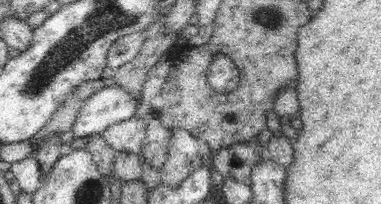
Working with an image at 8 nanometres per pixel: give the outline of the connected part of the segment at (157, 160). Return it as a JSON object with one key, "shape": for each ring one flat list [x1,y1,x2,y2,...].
{"shape":[[157,116,152,117,149,127,146,129,146,138,143,141,143,147,141,147,142,159,159,170,171,148,171,135,171,130,163,128]]}

